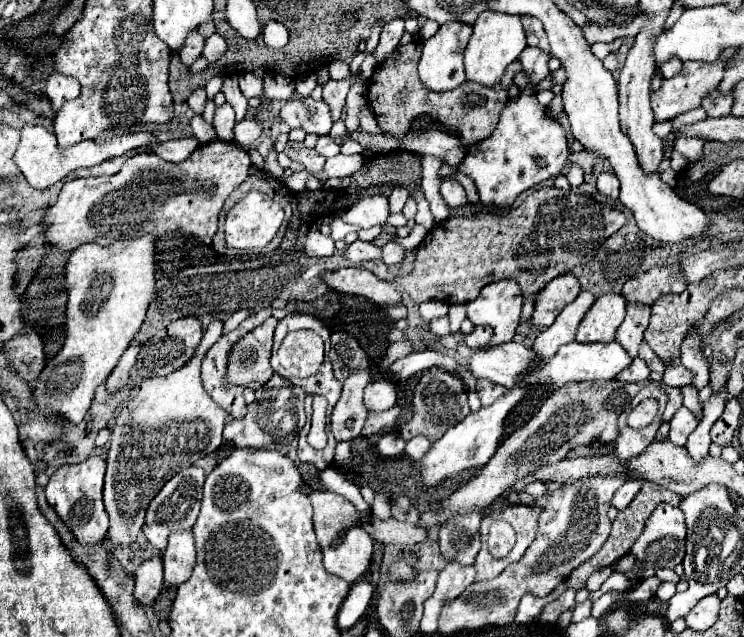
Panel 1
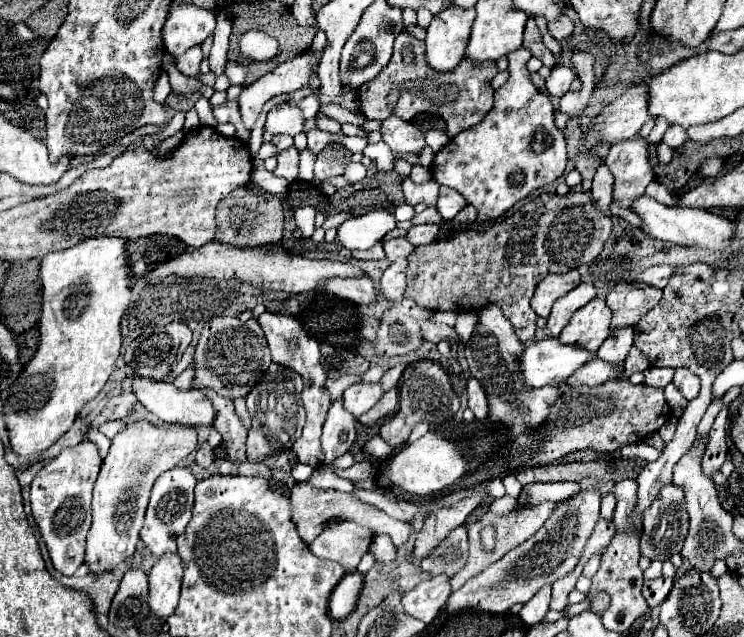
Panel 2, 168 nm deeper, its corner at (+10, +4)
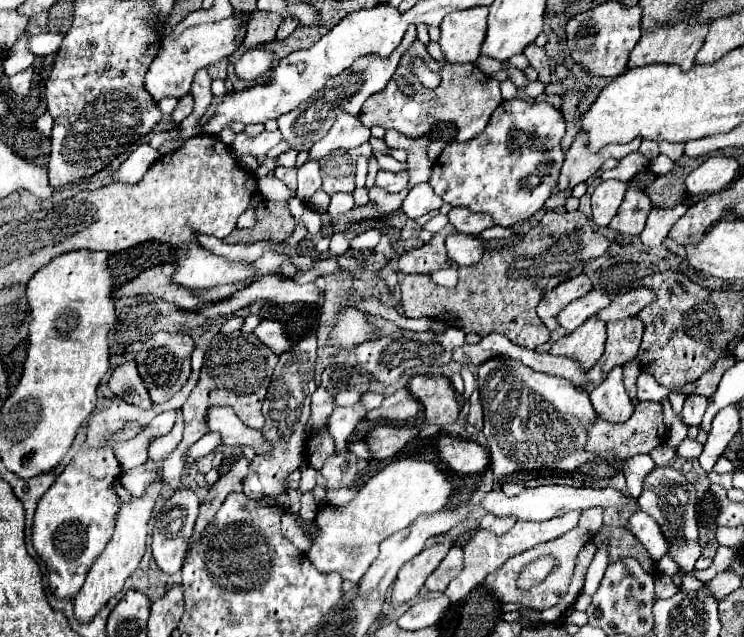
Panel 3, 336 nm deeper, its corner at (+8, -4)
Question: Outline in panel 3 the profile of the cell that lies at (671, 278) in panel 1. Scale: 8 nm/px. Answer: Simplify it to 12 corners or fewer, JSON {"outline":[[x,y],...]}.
{"outline":[[628,318],[606,324],[606,350],[584,376],[592,392],[606,374],[634,360],[644,326]]}

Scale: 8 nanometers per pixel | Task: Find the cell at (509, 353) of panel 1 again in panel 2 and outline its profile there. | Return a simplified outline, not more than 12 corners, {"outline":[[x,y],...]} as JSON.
{"outline":[[544,338],[516,362],[526,386],[566,380],[596,352]]}

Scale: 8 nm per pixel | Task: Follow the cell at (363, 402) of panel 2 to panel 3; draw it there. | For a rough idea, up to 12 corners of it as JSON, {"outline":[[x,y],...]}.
{"outline":[[360,404],[334,408],[328,432],[338,452],[344,452],[348,436],[366,416]]}

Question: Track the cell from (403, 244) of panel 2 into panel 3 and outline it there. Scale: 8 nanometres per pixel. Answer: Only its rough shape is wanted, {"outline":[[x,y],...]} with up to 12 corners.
{"outline":[[446,230],[434,242],[406,252],[398,262],[404,274],[432,274],[448,268]]}

